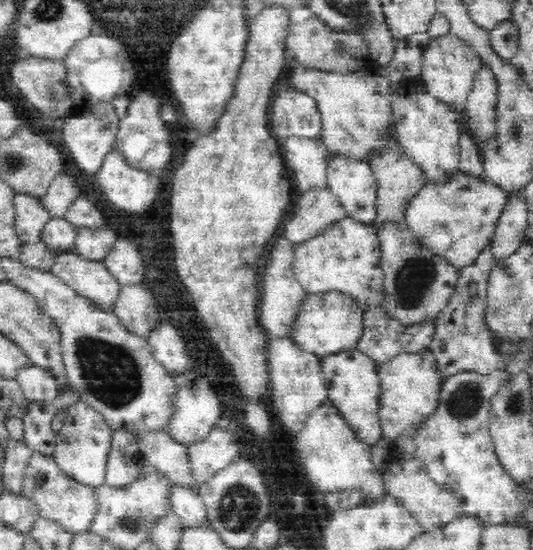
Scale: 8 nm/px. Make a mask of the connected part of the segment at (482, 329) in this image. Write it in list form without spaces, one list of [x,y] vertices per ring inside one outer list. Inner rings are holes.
[[[492,237],[488,238],[486,245],[471,264],[456,267],[457,278],[449,300],[432,322],[434,329],[425,349],[428,349],[434,357],[436,372],[443,377],[461,369],[475,369],[475,371],[486,373],[500,365],[505,367],[504,354],[510,349],[510,346],[496,348],[483,318],[488,274],[496,261],[491,250]]]

